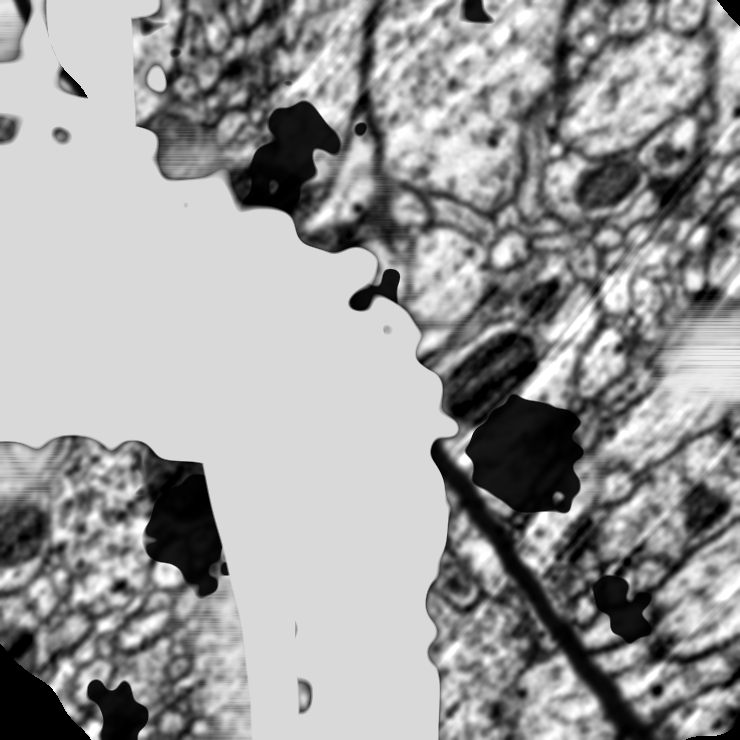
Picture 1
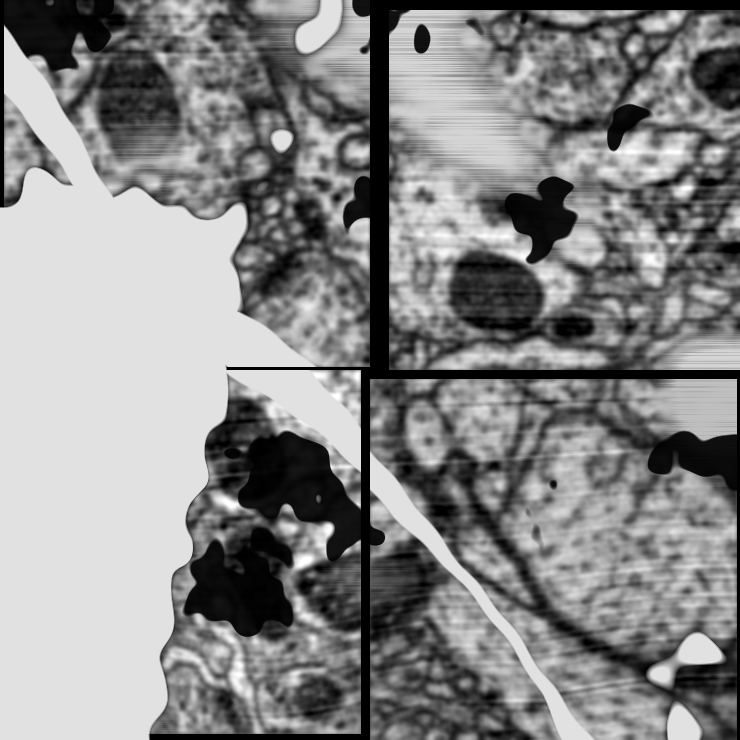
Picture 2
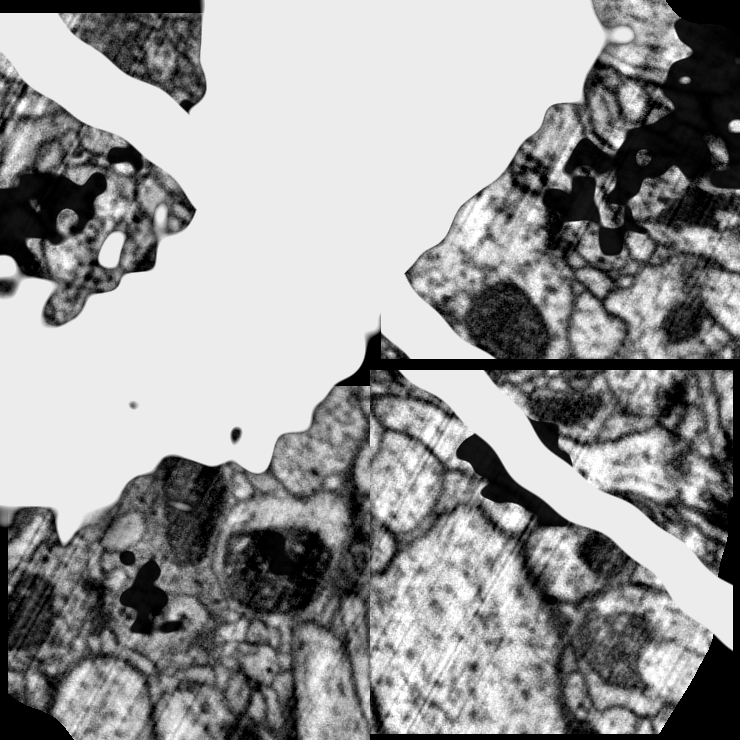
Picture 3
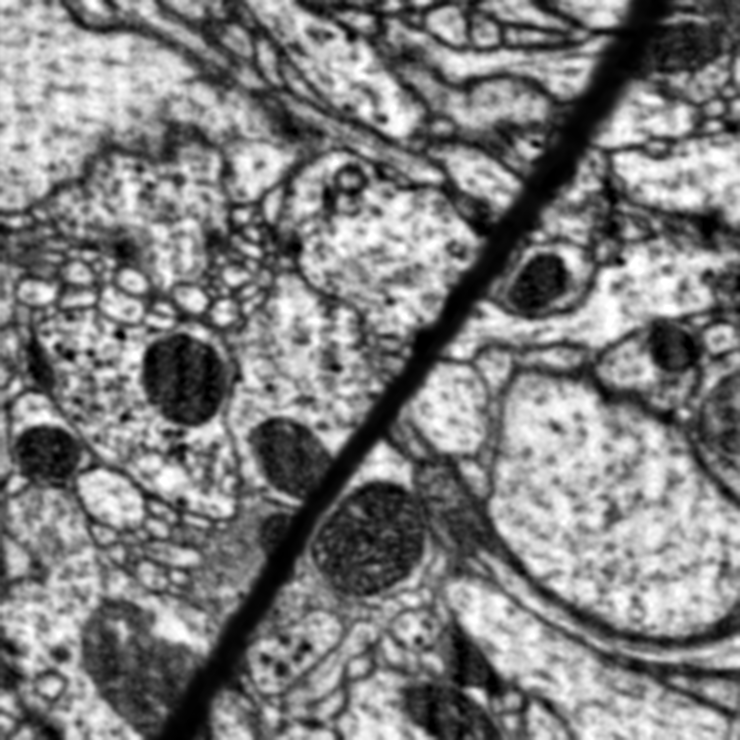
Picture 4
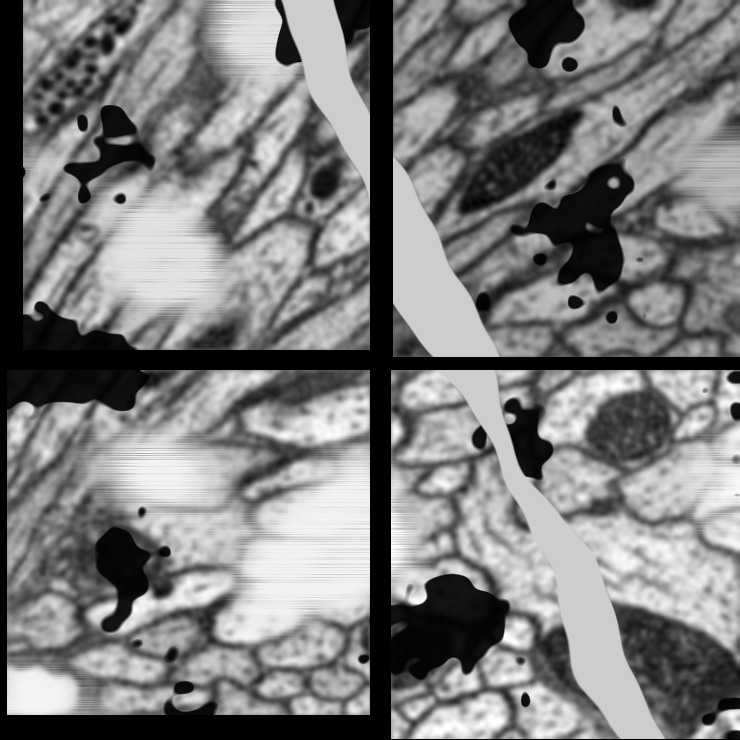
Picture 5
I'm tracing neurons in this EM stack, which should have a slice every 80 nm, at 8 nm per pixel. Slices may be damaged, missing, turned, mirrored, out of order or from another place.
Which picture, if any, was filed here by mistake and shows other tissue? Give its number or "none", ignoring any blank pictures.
5

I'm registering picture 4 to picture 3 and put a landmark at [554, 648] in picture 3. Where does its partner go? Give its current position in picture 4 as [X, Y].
[686, 458]

